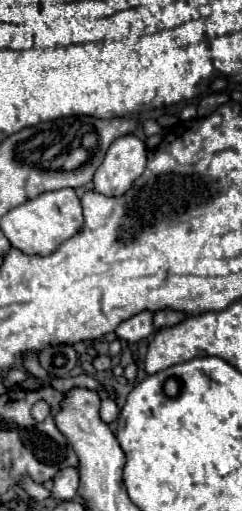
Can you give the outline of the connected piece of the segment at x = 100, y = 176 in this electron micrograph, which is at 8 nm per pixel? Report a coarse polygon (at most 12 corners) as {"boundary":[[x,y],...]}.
{"boundary":[[118,137],[94,173],[106,197],[124,195],[146,165],[146,145]]}

